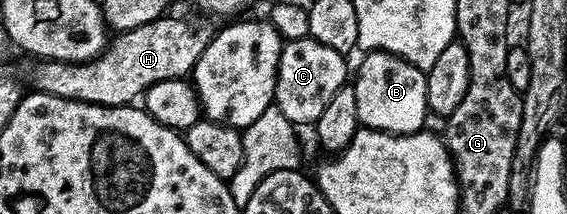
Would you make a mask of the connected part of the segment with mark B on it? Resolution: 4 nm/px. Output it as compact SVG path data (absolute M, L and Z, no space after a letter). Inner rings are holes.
M367 52L364 57L359 64L359 73L353 76L360 125L376 128L379 132L395 132L399 136L420 131L424 127L423 119L429 116L427 74L391 52Z

